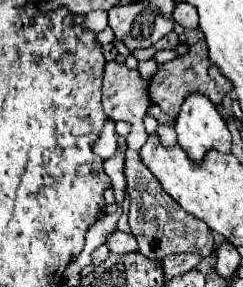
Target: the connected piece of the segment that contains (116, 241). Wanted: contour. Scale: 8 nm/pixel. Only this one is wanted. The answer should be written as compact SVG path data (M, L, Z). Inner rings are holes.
M115 229L107 235L107 241L105 245L109 247L111 253L127 253L127 251L135 251L137 249L137 241L133 239L133 235L127 235L127 233Z

